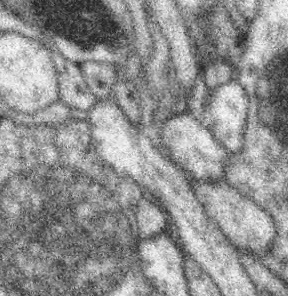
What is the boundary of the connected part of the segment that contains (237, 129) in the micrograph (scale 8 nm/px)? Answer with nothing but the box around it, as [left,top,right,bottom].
[199,78,248,153]

